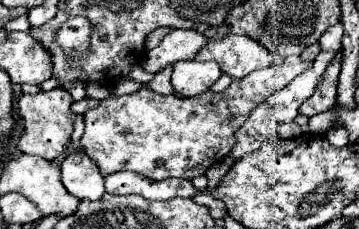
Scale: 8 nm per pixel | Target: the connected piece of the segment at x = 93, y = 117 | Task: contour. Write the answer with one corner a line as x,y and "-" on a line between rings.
288,56
280,68
270,66
256,70
242,80
232,80
222,94
206,90
194,98
182,98
176,94
164,96
150,88
142,88
130,96
108,96
106,100
100,100
96,108
86,112
86,128
80,144
98,164
102,176
130,170
150,180
192,180
206,174
210,166
230,154
236,144
236,130
246,122
248,114
258,104
288,86
310,66
312,62
304,62
300,56

